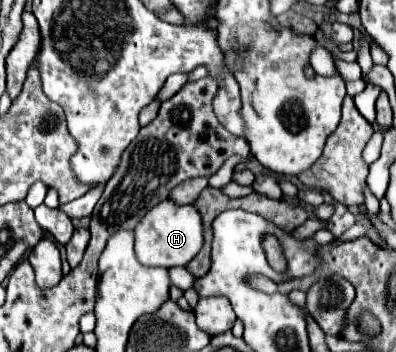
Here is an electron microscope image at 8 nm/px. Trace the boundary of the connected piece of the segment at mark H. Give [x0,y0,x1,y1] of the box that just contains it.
[134,200,204,268]

